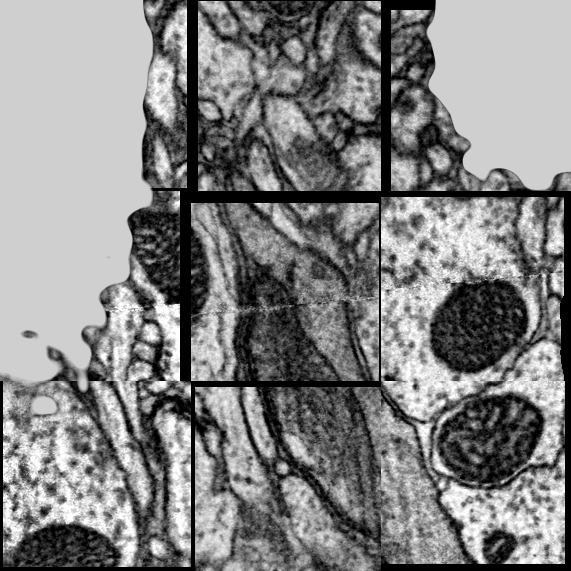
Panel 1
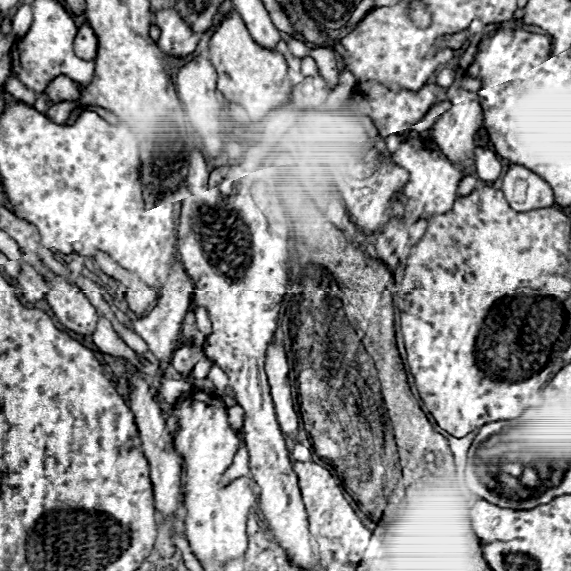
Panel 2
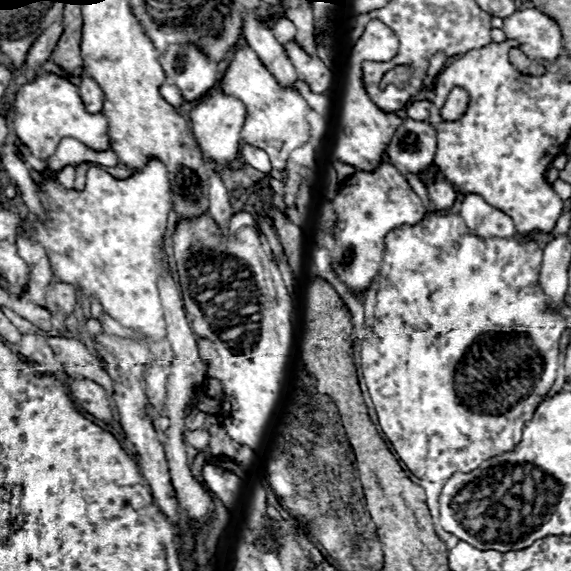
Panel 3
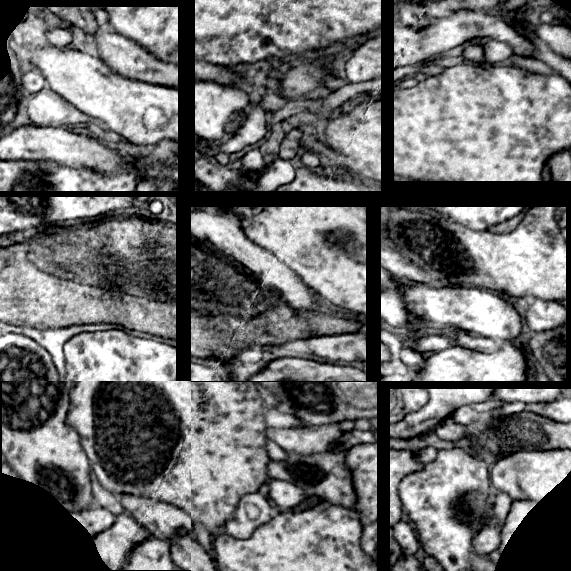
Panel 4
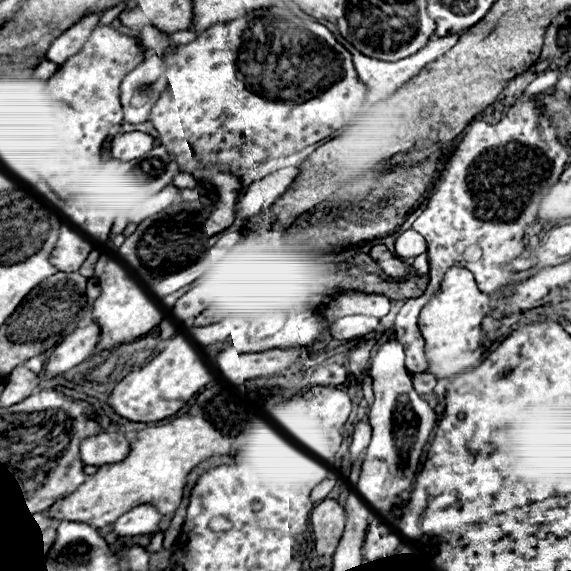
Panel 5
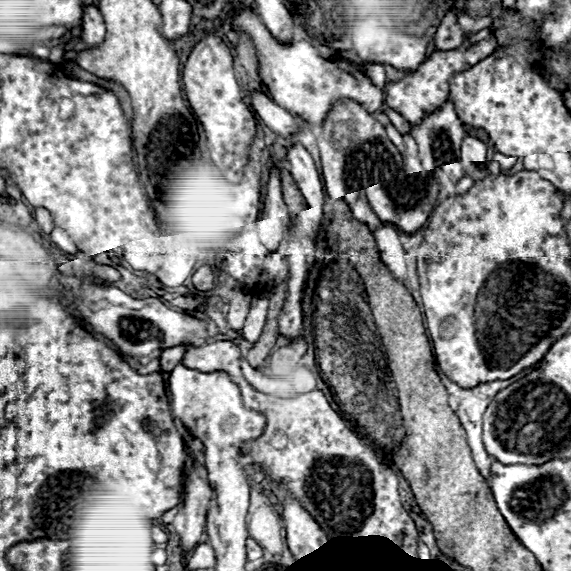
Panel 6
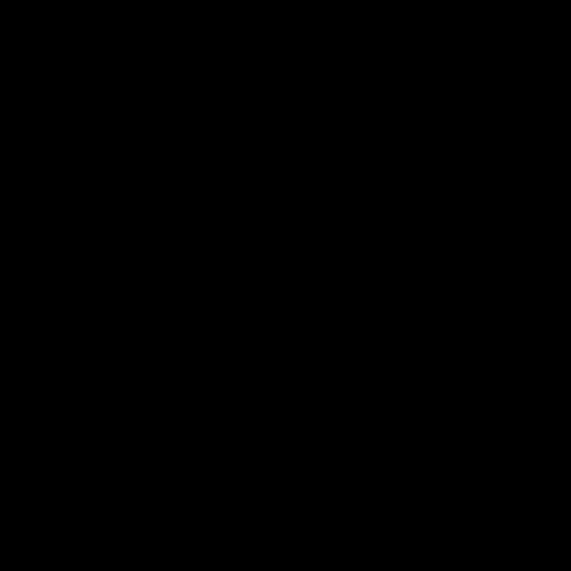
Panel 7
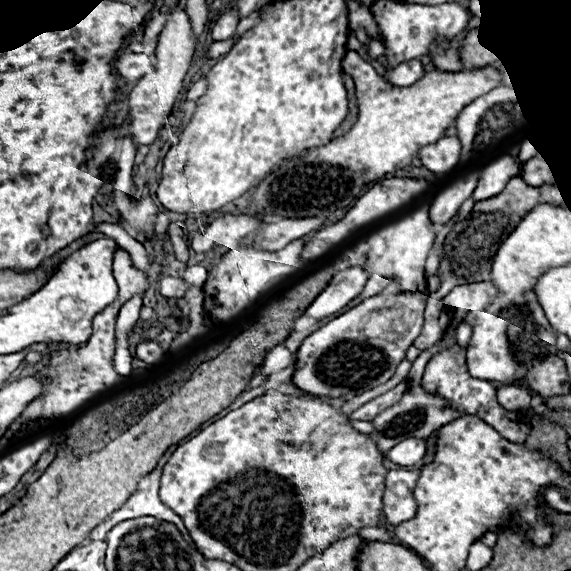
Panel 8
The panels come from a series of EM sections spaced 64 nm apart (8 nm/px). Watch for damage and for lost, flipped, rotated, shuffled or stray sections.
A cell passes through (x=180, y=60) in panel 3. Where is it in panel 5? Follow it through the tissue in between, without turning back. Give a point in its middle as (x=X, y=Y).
(x=97, y=450)

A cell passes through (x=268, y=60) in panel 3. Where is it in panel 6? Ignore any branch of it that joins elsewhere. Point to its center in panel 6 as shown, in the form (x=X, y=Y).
(x=276, y=17)

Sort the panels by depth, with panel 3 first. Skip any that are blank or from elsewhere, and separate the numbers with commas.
3, 1, 2, 4, 8, 6, 5

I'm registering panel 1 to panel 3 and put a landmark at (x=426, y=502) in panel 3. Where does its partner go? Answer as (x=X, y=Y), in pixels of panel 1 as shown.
(x=414, y=442)

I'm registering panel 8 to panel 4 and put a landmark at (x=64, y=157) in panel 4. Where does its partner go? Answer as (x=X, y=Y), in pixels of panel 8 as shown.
(x=36, y=399)

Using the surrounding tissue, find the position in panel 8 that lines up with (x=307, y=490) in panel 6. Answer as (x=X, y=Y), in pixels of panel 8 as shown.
(x=34, y=406)

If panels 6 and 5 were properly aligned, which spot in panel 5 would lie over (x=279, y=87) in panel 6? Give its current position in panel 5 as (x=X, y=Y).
(x=139, y=326)

